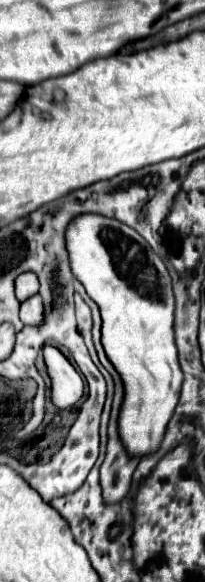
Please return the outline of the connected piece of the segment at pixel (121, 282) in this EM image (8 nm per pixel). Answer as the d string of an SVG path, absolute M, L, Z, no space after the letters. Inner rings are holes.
M82 213L76 215L66 227L66 251L72 275L84 285L90 299L96 301L102 313L102 345L116 367L116 371L124 379L126 395L120 411L120 437L124 447L130 455L148 455L158 449L166 425L174 413L174 407L180 397L182 385L182 371L176 357L174 345L174 295L172 283L166 265L162 259L152 251L152 247L136 233L132 227L120 223L118 219L96 215L96 213Z

